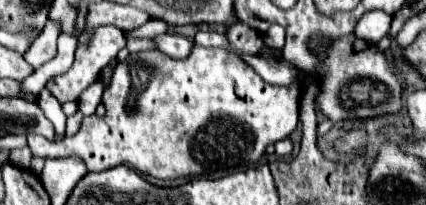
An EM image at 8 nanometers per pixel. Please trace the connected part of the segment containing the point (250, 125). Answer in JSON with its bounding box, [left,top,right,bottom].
[28,46,300,180]

